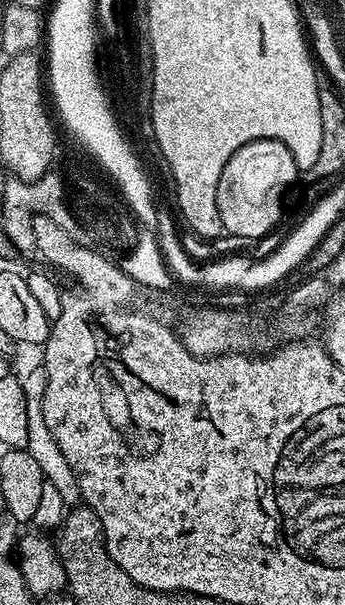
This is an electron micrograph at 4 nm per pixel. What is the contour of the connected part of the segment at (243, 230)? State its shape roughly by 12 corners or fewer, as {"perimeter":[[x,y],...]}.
{"perimeter":[[258,144],[229,159],[217,183],[223,230],[258,239],[284,208],[282,175],[258,167]]}

